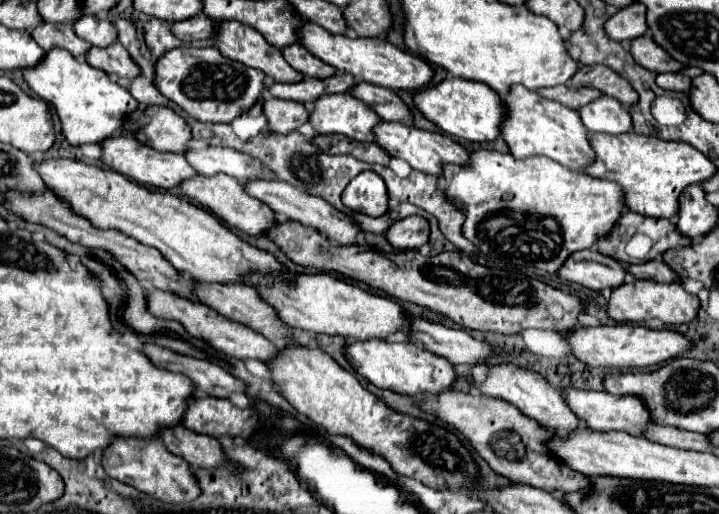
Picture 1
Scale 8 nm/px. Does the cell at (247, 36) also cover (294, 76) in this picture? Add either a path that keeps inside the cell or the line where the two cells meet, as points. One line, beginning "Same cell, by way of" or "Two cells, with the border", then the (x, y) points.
Same cell, by way of (261, 44), (263, 63), (286, 75)

